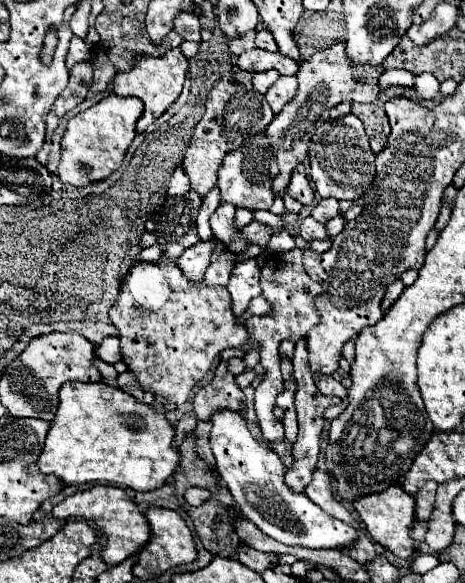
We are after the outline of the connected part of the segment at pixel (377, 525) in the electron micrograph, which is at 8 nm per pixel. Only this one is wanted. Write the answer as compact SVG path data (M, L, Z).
M390 485L386 491L378 495L366 495L366 499L354 501L354 509L362 517L366 531L376 543L384 545L390 553L402 559L410 559L414 555L412 527L416 521L416 501L412 495L406 495L406 491L400 485Z

